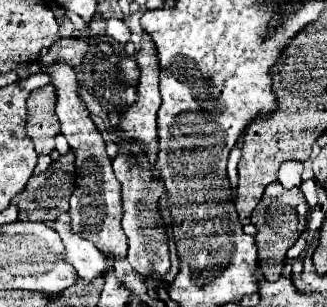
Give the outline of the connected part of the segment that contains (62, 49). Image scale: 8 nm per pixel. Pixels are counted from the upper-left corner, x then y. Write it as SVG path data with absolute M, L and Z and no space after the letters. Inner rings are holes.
M62 37L58 39L46 55L42 55L42 65L50 63L68 63L70 67L78 67L88 53L88 39L84 37Z

